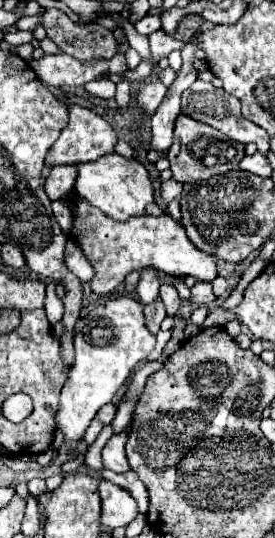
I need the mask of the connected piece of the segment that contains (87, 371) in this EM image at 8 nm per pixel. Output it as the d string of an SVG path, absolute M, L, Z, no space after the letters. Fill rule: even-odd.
M131 296L111 298L93 310L89 310L73 330L75 362L69 370L69 378L61 390L61 402L57 410L57 428L65 432L65 440L71 448L83 438L89 422L103 404L109 404L117 390L127 382L129 374L143 362L155 348L155 336L145 328L143 306Z

